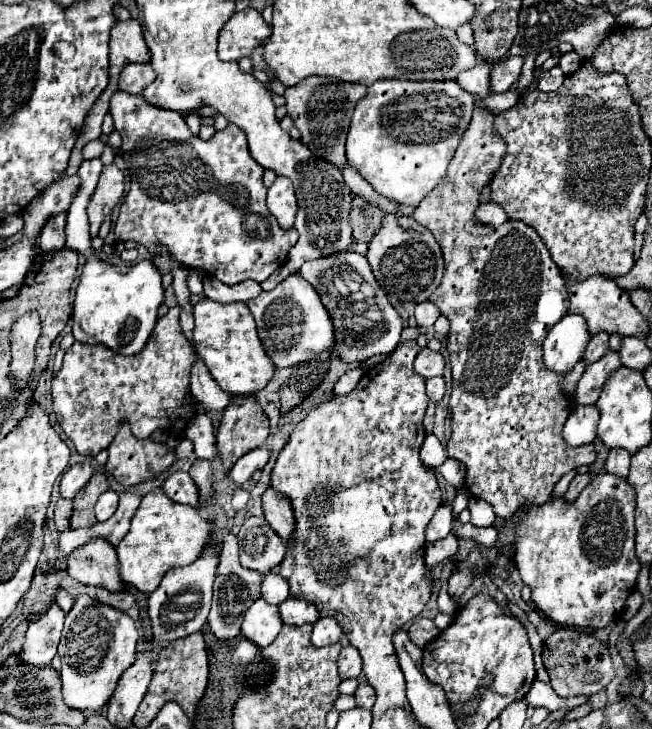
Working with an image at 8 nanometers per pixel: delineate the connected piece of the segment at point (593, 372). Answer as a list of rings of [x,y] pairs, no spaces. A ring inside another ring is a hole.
[[[609,350],[599,362],[589,364],[577,386],[577,394],[575,394],[577,404],[595,404],[603,384],[607,382],[607,376],[621,366],[623,364],[619,360],[619,354],[613,350]]]

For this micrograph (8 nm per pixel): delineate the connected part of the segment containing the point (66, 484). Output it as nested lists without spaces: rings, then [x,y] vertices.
[[[75,464],[71,466],[63,478],[61,478],[61,496],[63,498],[73,498],[93,476],[93,466],[91,464]]]

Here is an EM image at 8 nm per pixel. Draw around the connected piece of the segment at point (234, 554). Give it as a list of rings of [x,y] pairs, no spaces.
[[[225,536],[223,546],[221,546],[217,574],[215,574],[213,604],[211,604],[211,612],[209,612],[209,626],[211,626],[213,634],[219,640],[227,642],[227,640],[233,640],[233,638],[237,638],[241,634],[241,622],[243,622],[243,616],[245,616],[247,608],[255,600],[261,598],[261,592],[259,592],[261,582],[263,582],[263,574],[259,574],[255,570],[241,568],[239,552],[237,552],[237,538],[235,536]]]

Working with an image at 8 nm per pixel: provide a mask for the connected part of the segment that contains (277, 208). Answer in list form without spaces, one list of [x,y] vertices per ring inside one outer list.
[[[277,178],[267,192],[267,208],[277,218],[283,230],[291,230],[297,214],[297,198],[293,192],[293,184],[287,178]]]

